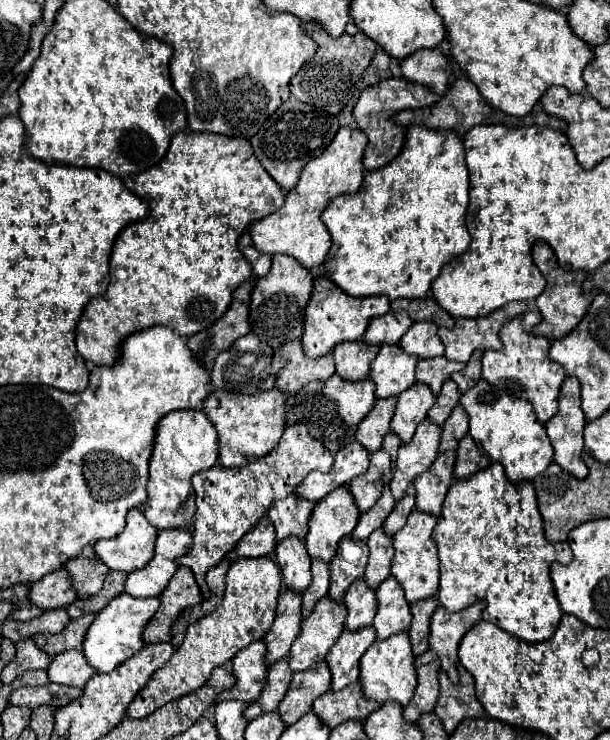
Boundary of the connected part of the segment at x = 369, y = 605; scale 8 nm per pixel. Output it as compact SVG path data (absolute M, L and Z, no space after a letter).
M357 578L349 586L343 602L349 612L345 618L345 630L359 630L371 626L373 614L377 614L377 598L375 590L369 590L365 578Z

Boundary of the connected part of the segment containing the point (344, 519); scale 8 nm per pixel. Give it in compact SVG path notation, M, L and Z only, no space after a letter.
M339 486L325 500L317 502L309 518L309 532L305 544L311 558L331 562L337 552L339 540L349 536L359 522L359 508L347 488Z

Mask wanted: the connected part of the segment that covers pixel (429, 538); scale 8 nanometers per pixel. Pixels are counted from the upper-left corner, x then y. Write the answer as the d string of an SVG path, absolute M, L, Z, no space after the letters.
M413 510L407 518L407 524L393 536L395 558L391 566L391 576L403 586L409 602L431 598L439 588L439 558L437 558L437 544L433 542L435 524L437 524L435 516Z

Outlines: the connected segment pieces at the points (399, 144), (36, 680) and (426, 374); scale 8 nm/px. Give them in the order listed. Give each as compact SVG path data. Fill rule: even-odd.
M389 78L389 80L381 80L377 86L369 86L363 90L353 114L355 120L359 124L359 128L369 136L369 144L365 148L365 158L363 164L367 170L377 170L383 168L385 164L389 164L403 148L405 142L405 134L407 128L401 124L393 122L393 114L397 114L399 110L409 110L409 108L425 108L425 106L433 106L439 102L439 96L415 82L409 82L405 78Z
M41 670L25 672L25 674L21 676L21 680L23 680L23 684L27 684L27 686L45 686L45 684L49 684L49 676L47 676L45 672L41 672Z
M445 356L419 360L419 362L417 362L417 382L423 382L423 384L431 386L433 394L439 394L443 382L445 382L453 372L459 372L461 368L463 368L463 364L451 362L451 360L447 360Z

